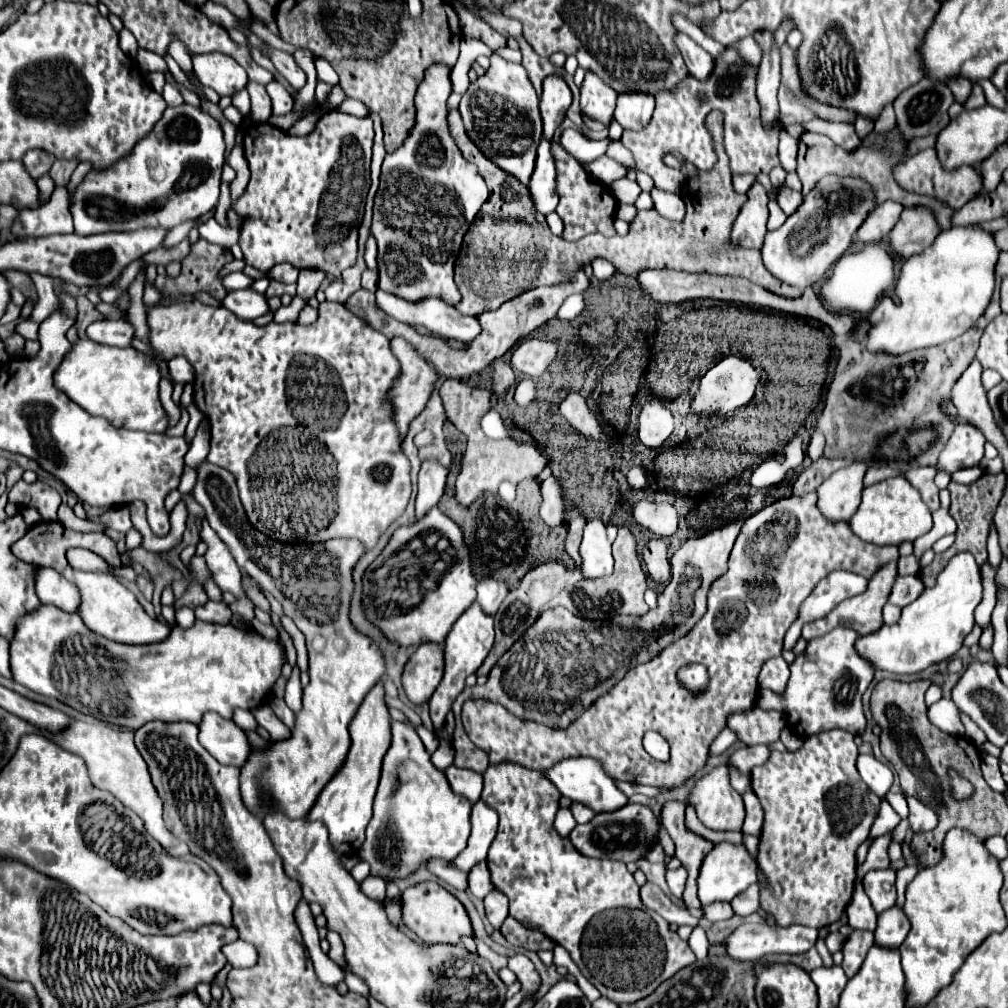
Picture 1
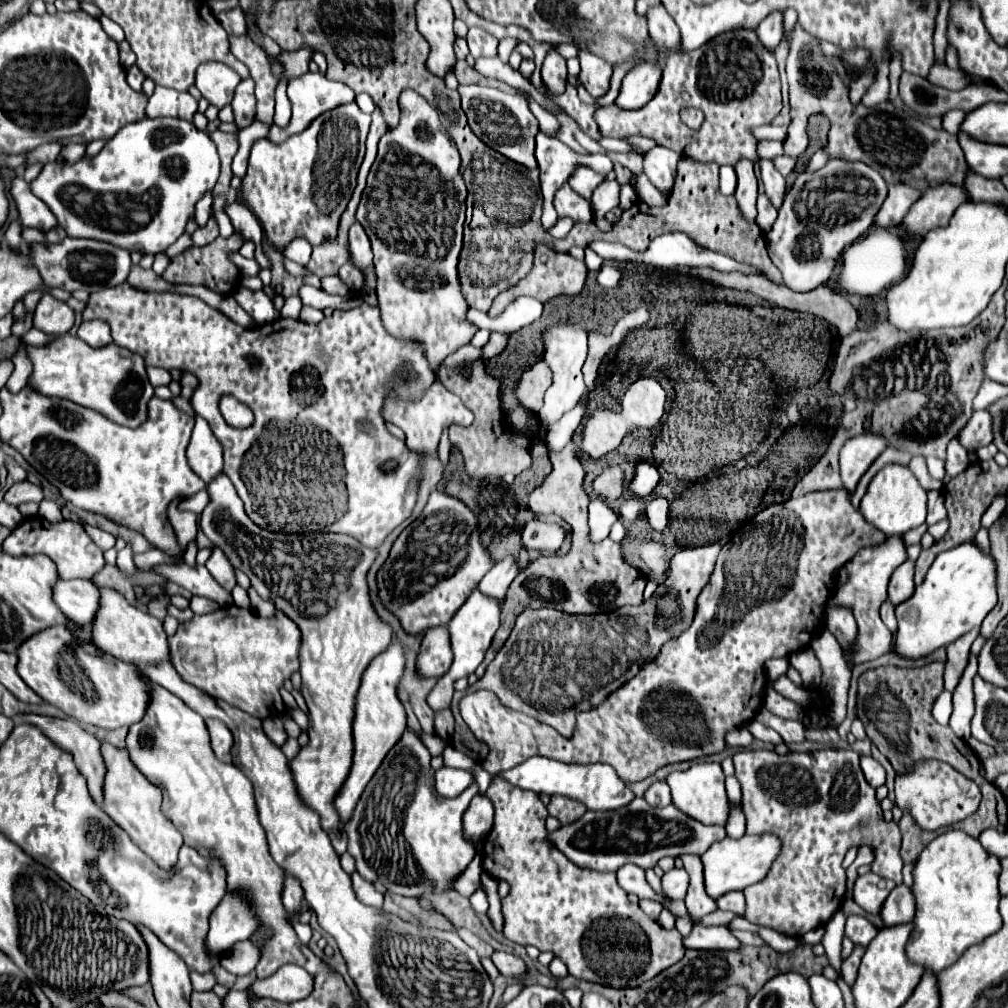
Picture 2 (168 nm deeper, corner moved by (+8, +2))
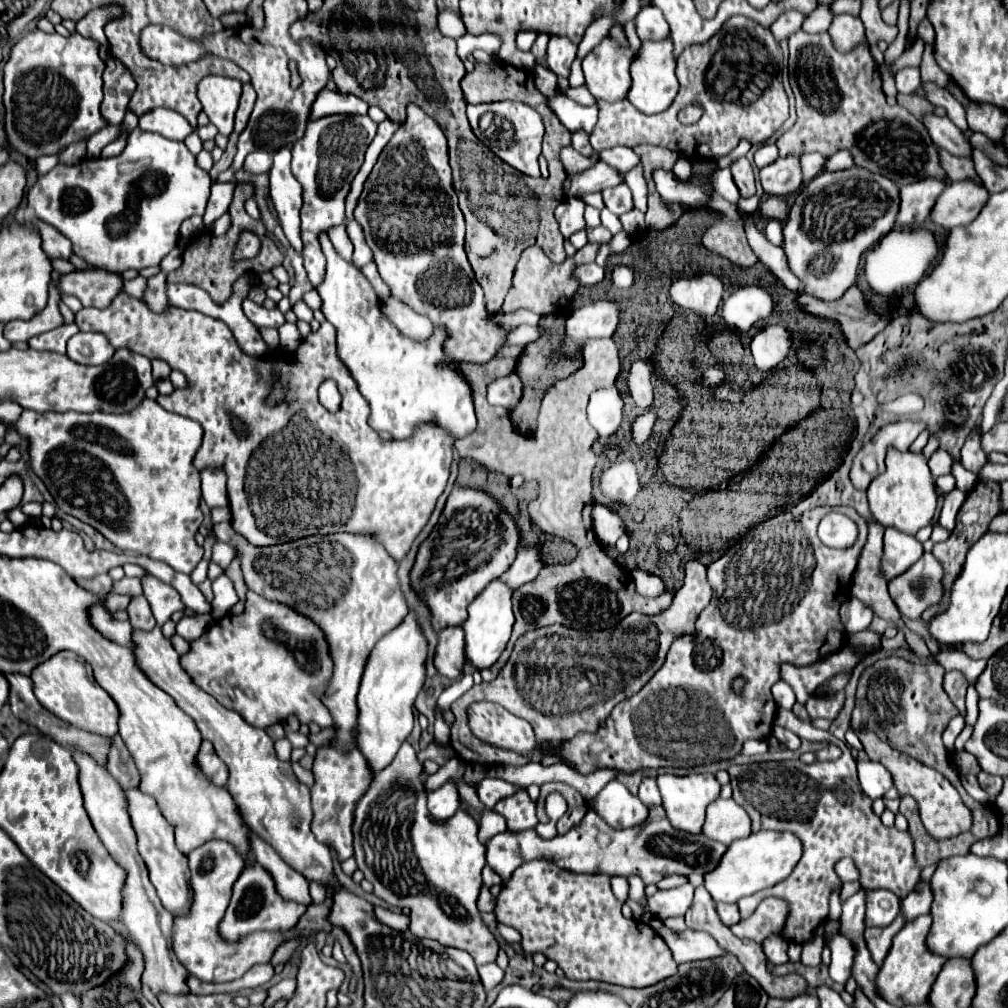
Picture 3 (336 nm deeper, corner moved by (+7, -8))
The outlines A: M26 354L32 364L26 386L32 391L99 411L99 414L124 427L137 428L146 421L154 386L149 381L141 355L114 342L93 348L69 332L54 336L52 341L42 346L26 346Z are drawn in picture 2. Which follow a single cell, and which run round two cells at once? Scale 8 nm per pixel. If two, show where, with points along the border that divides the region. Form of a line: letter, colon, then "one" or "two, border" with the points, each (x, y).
A: one

